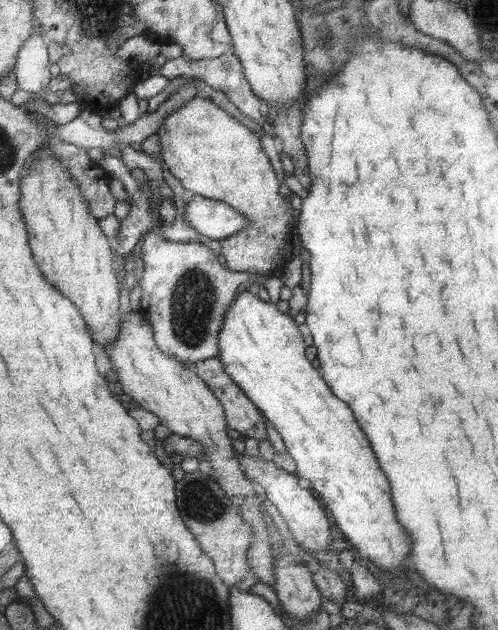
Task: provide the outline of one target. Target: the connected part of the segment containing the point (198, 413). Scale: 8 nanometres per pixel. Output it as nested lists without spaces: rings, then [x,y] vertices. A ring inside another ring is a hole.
[[[137,310],[121,319],[119,333],[113,343],[104,349],[112,370],[117,373],[117,380],[121,384],[122,392],[128,394],[136,406],[151,412],[159,419],[161,426],[166,426],[172,434],[189,438],[199,442],[202,452],[197,457],[199,462],[207,467],[210,477],[216,482],[225,495],[232,498],[240,508],[243,520],[251,529],[251,544],[247,550],[247,564],[258,582],[273,587],[273,552],[269,548],[269,532],[265,528],[262,513],[258,506],[259,500],[251,490],[251,484],[245,480],[242,470],[237,470],[234,452],[231,452],[229,438],[225,434],[225,420],[223,408],[200,378],[191,374],[187,368],[181,366],[171,355],[165,355],[153,340],[152,325]]]

